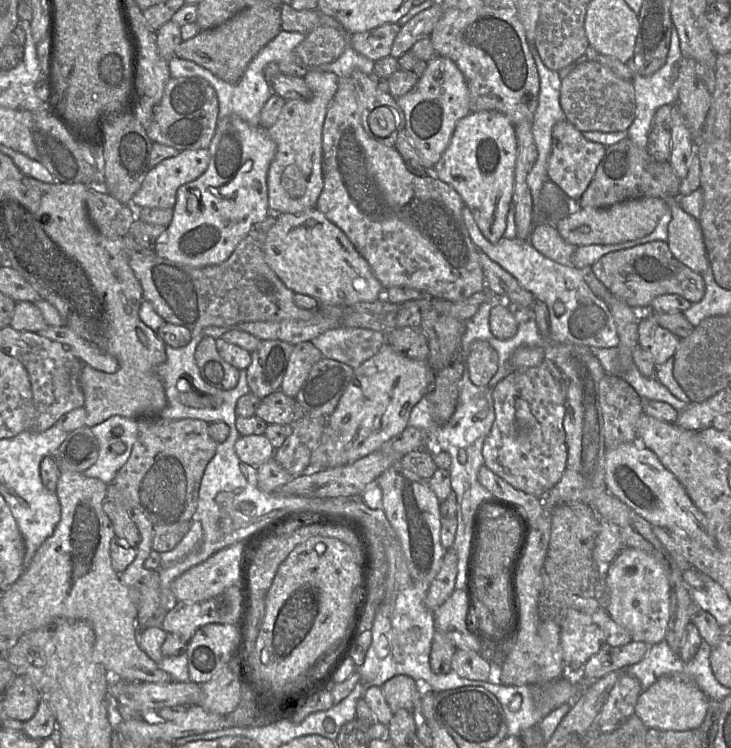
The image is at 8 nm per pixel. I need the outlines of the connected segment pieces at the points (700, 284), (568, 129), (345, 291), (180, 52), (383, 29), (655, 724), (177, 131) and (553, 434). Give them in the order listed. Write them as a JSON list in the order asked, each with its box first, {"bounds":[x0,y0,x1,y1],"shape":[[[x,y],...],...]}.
[{"bounds":[592,241,705,315],"shape":[[[651,241],[631,248],[605,254],[592,265],[595,276],[616,297],[641,315],[650,314],[651,302],[662,294],[677,294],[689,302],[698,303],[705,294],[705,281],[699,273],[680,262],[666,241]]]},{"bounds":[548,120,606,200],"shape":[[[568,120],[552,129],[552,147],[548,160],[548,179],[557,184],[571,200],[579,200],[588,188],[606,151],[603,144],[587,140]]]},{"bounds":[264,208,384,305],"shape":[[[317,208],[278,214],[264,244],[264,259],[287,288],[311,296],[321,305],[373,302],[384,292],[368,262],[345,233]]]},{"bounds":[174,2,281,84],"shape":[[[259,2],[243,9],[223,24],[182,41],[174,55],[198,64],[227,83],[236,84],[260,50],[279,34],[281,24],[281,6]]]},{"bounds":[351,23,401,61],"shape":[[[387,23],[379,27],[351,35],[351,45],[358,53],[377,61],[390,55],[393,41],[401,27],[398,23]]]},{"bounds":[635,676,710,731],"shape":[[[663,676],[640,694],[635,714],[650,729],[664,731],[698,730],[705,719],[710,699],[692,681],[679,676]]]},{"bounds":[146,77,219,151],"shape":[[[200,77],[170,78],[155,107],[146,133],[153,142],[178,151],[208,149],[218,123],[219,103],[214,88]]]},{"bounds":[483,366,568,497],"shape":[[[546,366],[516,369],[493,390],[495,420],[483,443],[484,465],[513,487],[536,497],[543,497],[562,478],[568,450],[563,426],[566,412],[565,390]]]}]

